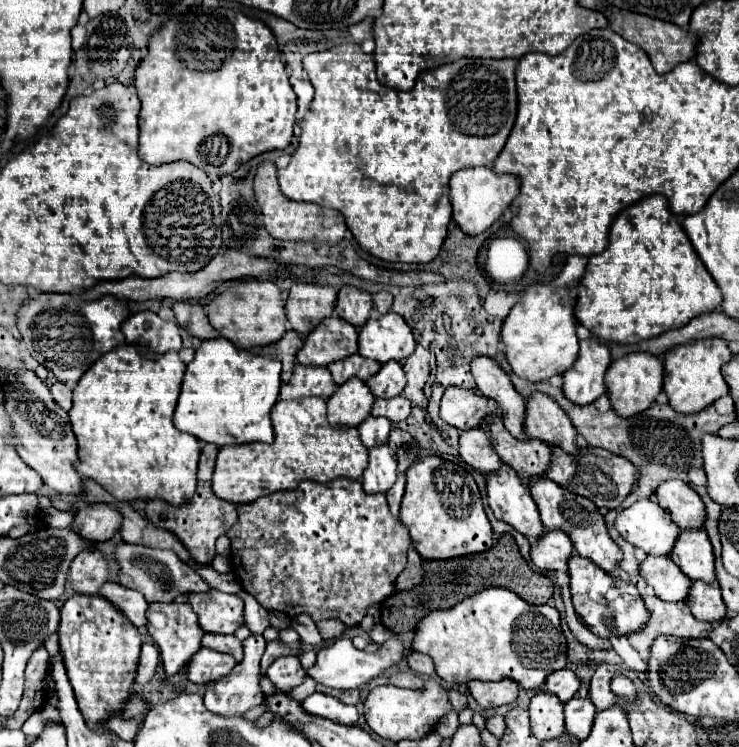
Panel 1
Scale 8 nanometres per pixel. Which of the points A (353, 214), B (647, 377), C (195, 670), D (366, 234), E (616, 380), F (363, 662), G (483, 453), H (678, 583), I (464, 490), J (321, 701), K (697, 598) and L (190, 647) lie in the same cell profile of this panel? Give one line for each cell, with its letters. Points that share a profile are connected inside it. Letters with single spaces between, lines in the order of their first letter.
A D
B E
C
F
G
H
I
J
K
L

